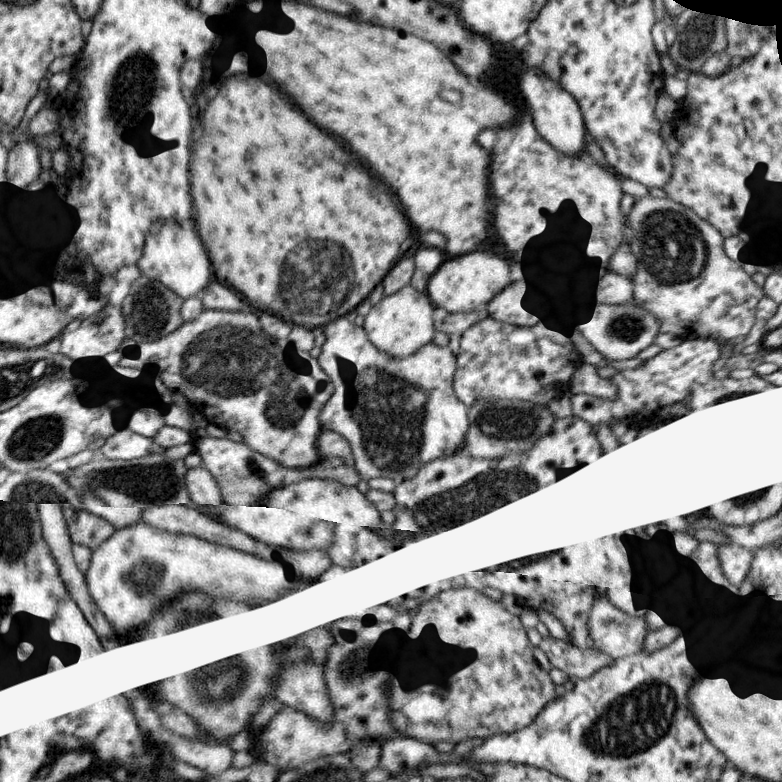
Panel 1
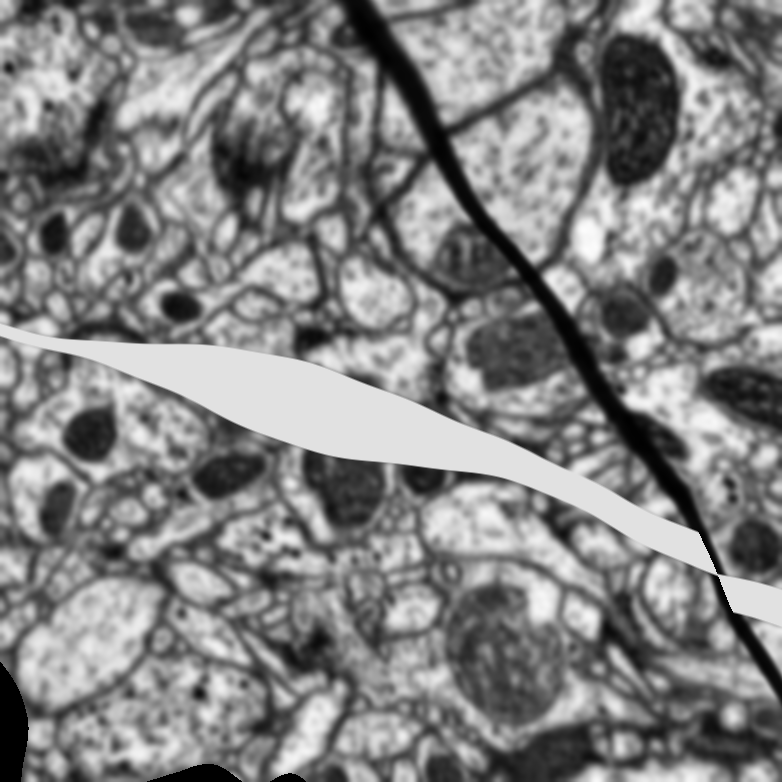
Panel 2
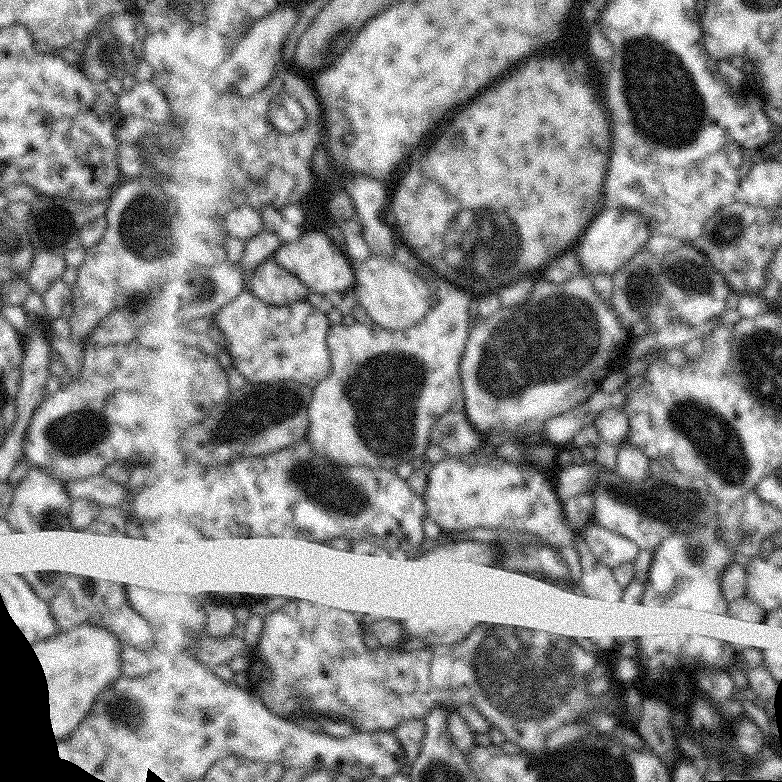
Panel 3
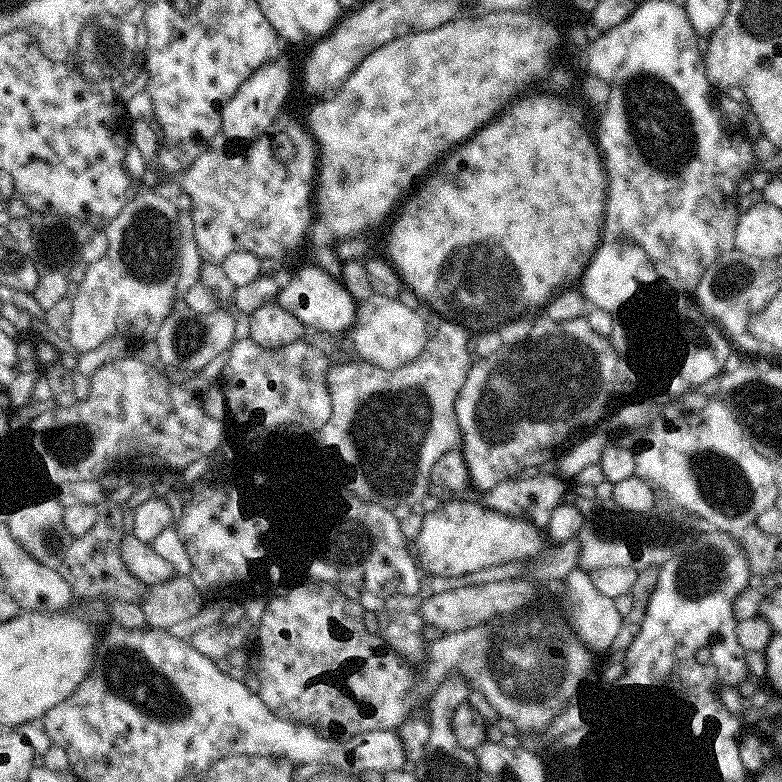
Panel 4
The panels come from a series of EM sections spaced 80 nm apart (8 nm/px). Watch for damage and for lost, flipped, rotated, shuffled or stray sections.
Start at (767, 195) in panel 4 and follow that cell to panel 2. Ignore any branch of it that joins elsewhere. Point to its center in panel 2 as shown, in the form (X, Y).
(766, 234)

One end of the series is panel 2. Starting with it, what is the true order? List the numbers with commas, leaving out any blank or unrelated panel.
2, 3, 4, 1

